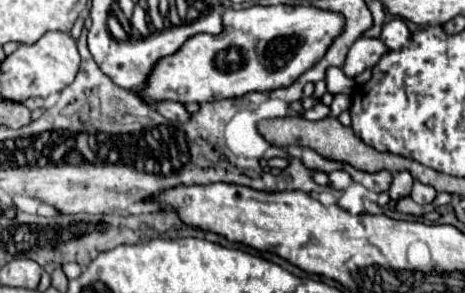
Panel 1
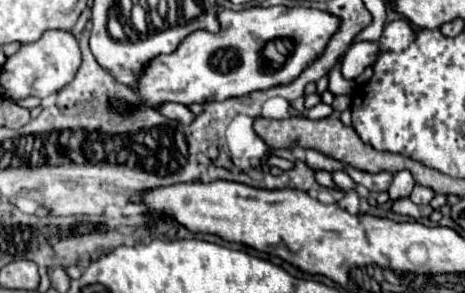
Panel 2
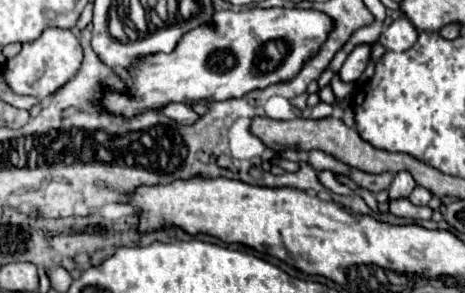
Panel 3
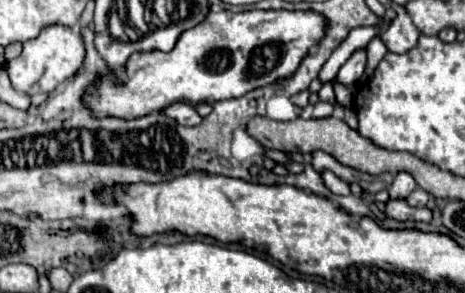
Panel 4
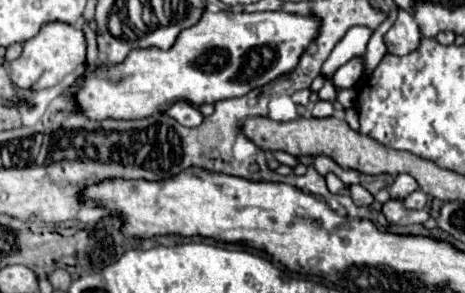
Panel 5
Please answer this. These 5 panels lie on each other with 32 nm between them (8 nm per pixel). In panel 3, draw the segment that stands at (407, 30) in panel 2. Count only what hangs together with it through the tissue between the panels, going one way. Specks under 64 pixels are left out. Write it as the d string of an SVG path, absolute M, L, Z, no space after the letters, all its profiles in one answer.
M400 12L400 18L396 18L388 28L384 28L384 32L380 34L380 44L386 50L392 52L406 52L408 48L414 46L414 42L418 40L418 30L414 28L414 24L408 20L408 16L404 16Z

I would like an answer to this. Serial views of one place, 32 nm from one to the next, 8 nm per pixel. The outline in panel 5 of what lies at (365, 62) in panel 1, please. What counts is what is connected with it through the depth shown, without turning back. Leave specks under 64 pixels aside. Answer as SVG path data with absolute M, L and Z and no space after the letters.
M352 58L350 62L346 62L344 66L340 66L334 76L332 76L332 82L334 82L334 88L336 90L344 90L344 88L352 88L360 76L362 76L364 68L362 68L362 60L360 58Z

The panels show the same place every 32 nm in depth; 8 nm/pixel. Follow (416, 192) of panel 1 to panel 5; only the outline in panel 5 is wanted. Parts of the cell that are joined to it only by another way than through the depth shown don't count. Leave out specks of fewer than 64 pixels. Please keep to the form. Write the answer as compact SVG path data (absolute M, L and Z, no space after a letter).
M416 190L408 198L404 198L402 204L404 204L404 208L410 208L410 210L422 210L426 206L426 198L428 196L422 190Z

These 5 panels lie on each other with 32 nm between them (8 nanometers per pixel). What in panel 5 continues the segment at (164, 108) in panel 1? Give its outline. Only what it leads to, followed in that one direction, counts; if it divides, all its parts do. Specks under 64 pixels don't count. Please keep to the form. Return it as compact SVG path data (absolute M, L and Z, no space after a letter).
M180 102L180 104L174 104L170 110L168 110L168 116L172 116L174 120L178 120L180 124L184 126L200 126L204 116L200 114L200 110L188 102Z

